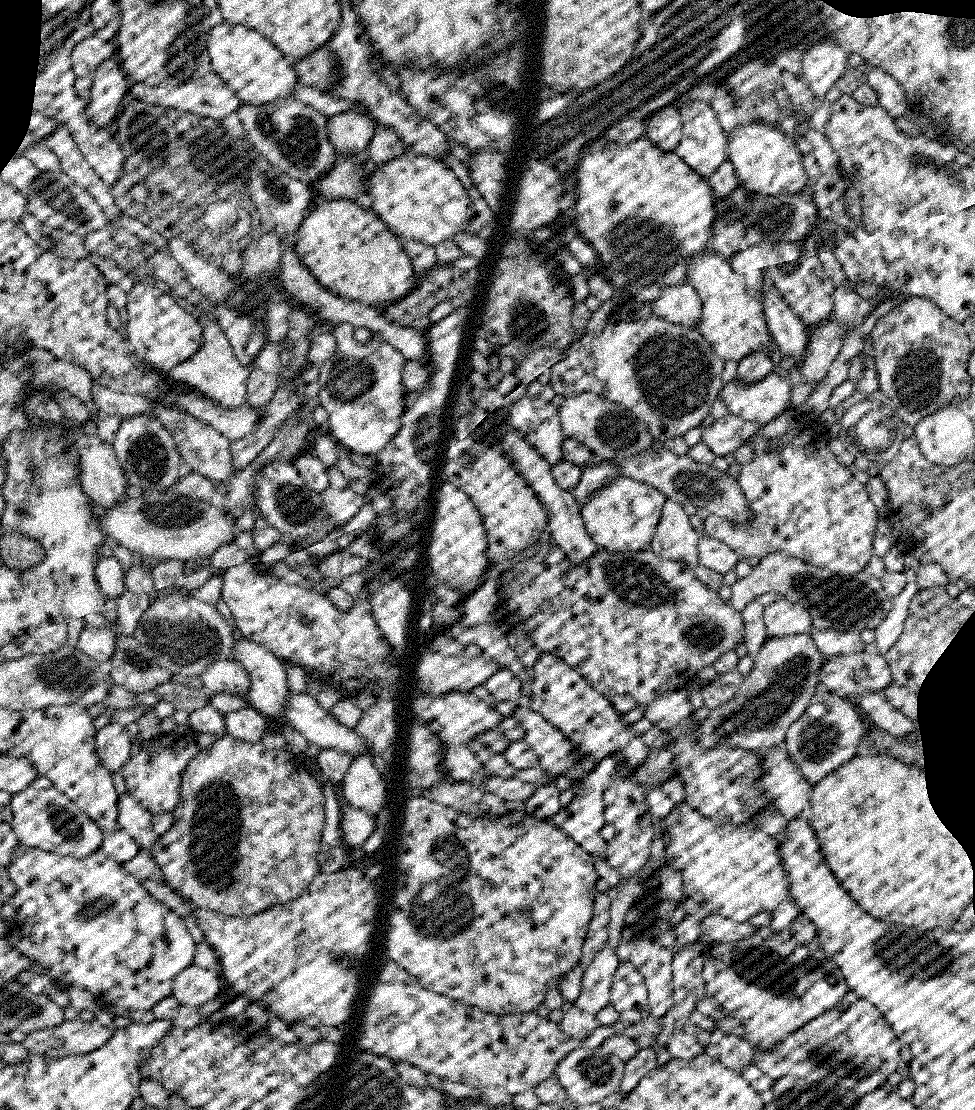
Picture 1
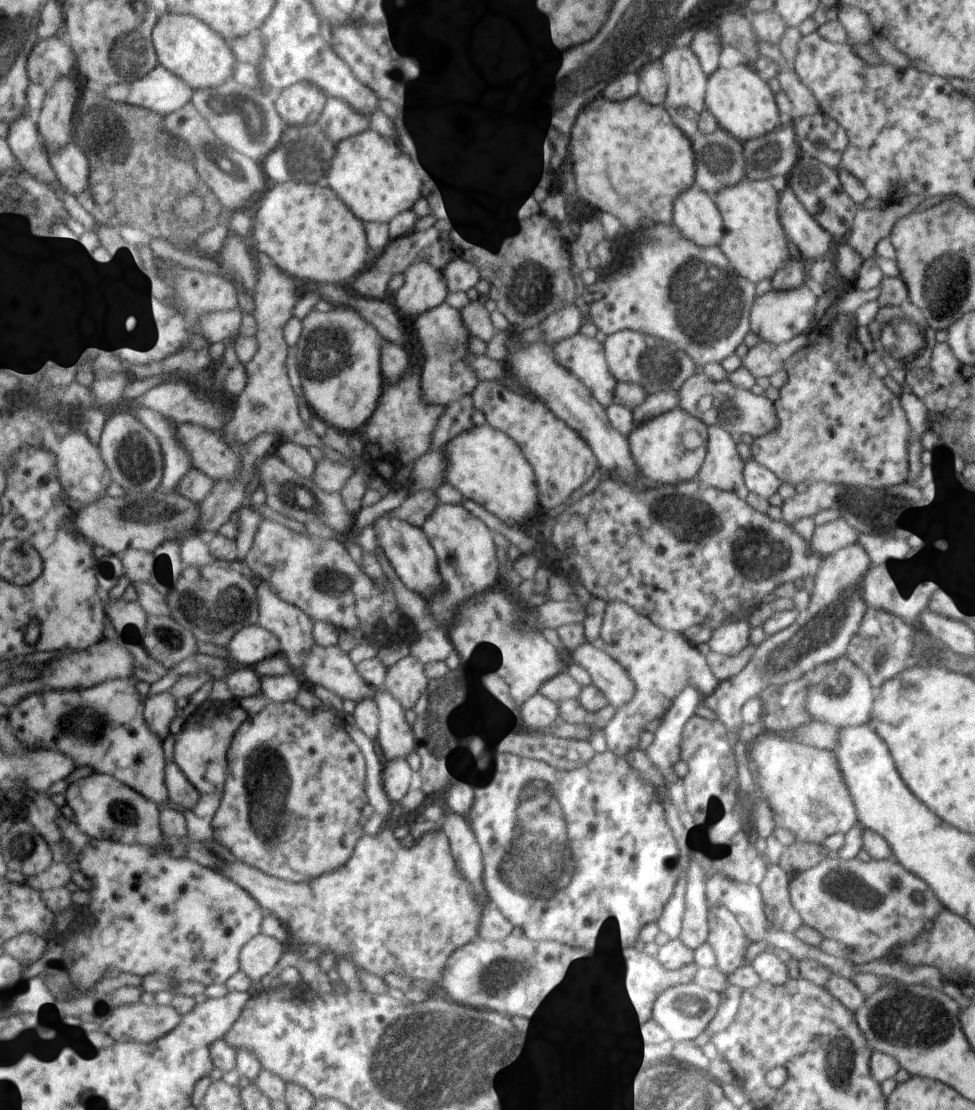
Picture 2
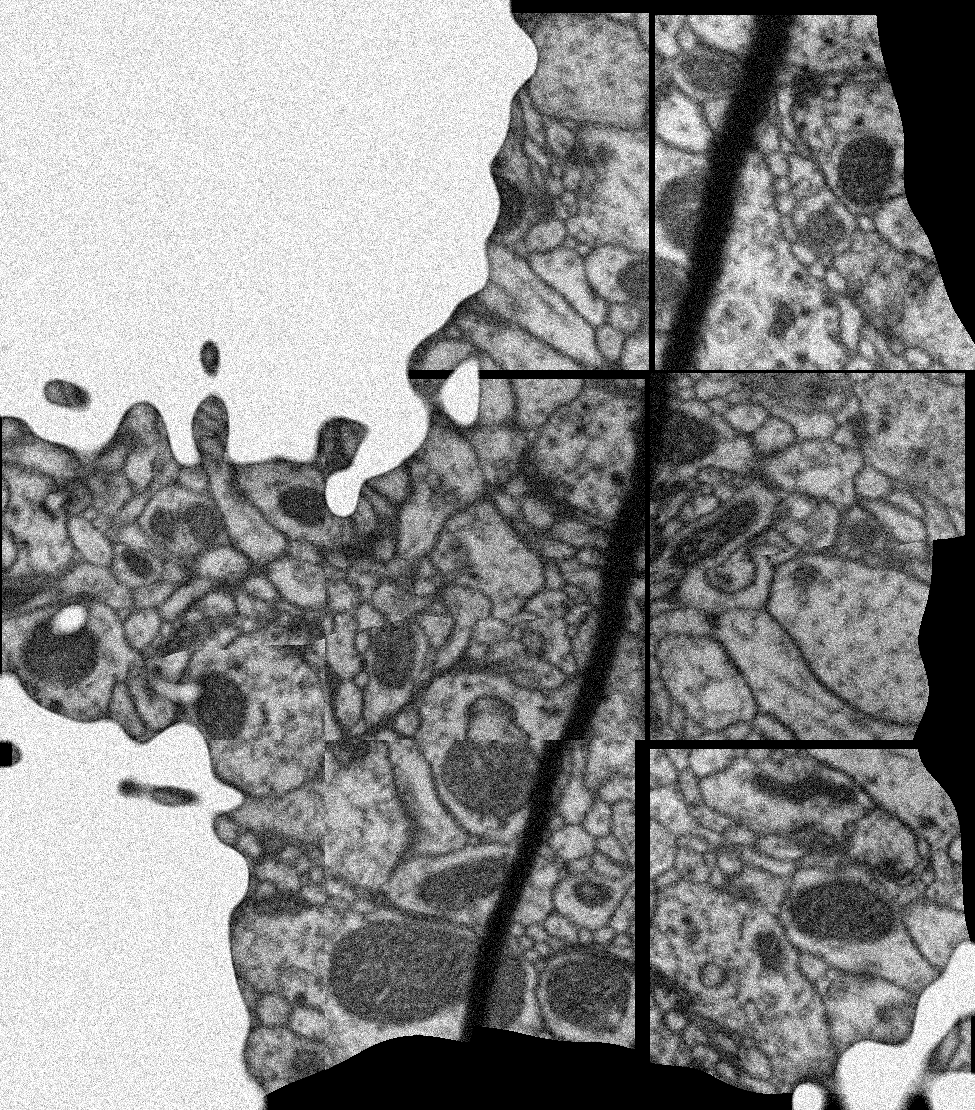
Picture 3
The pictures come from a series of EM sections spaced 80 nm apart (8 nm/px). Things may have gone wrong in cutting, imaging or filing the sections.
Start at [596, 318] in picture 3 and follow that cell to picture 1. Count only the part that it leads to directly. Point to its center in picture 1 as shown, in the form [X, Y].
[537, 421]

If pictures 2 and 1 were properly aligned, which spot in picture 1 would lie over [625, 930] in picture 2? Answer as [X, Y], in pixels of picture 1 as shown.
[530, 989]

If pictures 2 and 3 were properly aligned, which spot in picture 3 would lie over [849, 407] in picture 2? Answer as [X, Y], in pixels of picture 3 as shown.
[770, 298]

